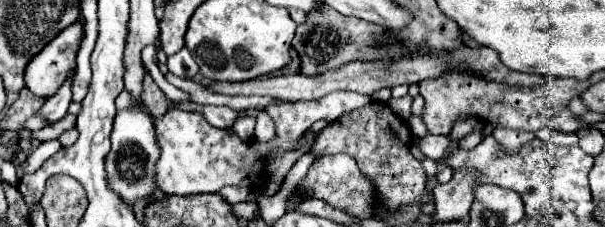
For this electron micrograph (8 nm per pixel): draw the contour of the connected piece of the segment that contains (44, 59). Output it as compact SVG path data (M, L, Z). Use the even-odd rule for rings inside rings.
M79 23L63 29L51 45L43 47L25 69L25 85L37 97L51 97L57 93L67 73L75 69L75 55L79 49L83 29Z

